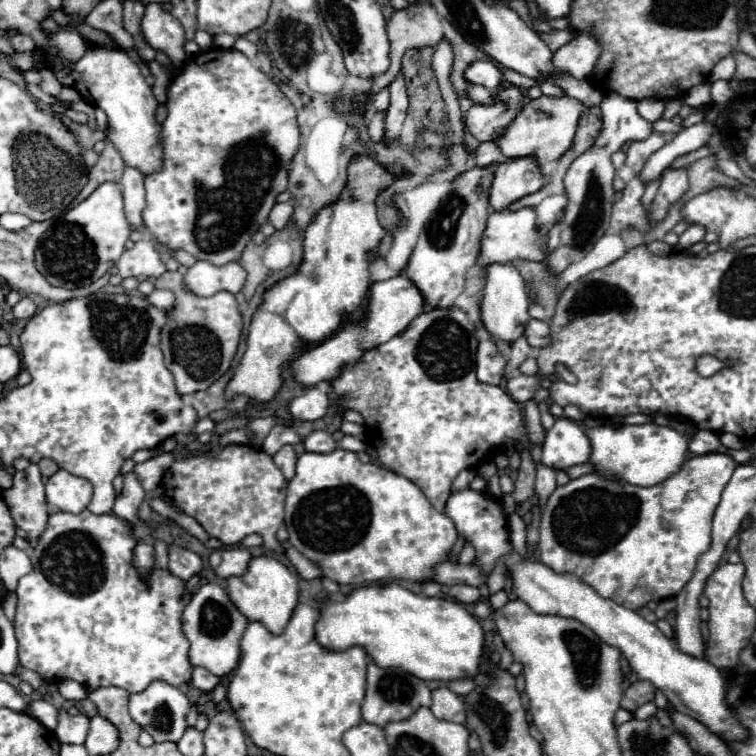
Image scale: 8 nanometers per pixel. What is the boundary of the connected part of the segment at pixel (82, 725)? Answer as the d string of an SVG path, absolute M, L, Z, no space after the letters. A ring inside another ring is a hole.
M59 711L59 725L55 729L55 735L61 743L67 745L85 745L85 735L89 733L89 717L79 713L71 717L65 711Z

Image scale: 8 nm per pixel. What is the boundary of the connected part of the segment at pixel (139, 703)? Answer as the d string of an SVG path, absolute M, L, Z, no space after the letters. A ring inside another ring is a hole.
M153 681L145 691L133 693L129 697L129 713L131 717L141 725L141 729L147 729L147 733L155 741L179 741L187 729L187 713L191 709L189 699L179 687Z

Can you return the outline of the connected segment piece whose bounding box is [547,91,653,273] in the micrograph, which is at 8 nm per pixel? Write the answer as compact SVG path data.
M615 91L603 95L601 101L601 129L595 137L595 143L581 153L569 167L565 175L565 191L567 191L567 207L559 223L547 235L547 267L553 273L561 273L569 263L583 259L595 245L595 241L607 231L611 207L613 207L613 179L615 167L611 163L611 155L617 153L627 141L641 141L653 133L651 121L643 119L637 111L637 101L625 99Z

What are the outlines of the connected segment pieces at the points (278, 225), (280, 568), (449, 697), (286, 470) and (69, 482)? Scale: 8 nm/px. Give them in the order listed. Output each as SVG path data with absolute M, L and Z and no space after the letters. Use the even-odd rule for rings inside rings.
M275 203L271 213L269 213L269 221L273 223L275 229L283 229L287 225L291 213L293 213L293 205L291 203Z
M259 555L259 557L251 557L249 567L243 575L227 579L227 583L229 583L227 593L229 593L231 601L237 605L237 609L249 621L263 621L271 633L279 635L285 629L285 625L297 605L297 599L299 599L297 581L299 581L299 577L295 573L291 573L285 563L281 563L279 559L275 559L271 555Z
M439 687L433 691L433 705L431 711L437 719L453 721L453 723L465 723L465 701L457 693L453 693L447 687Z
M291 445L281 447L281 449L273 455L273 461L275 461L277 467L283 471L283 475L285 475L287 481L295 475L295 461L297 461L297 455L295 455L295 449L293 449Z
M65 469L53 473L45 483L47 503L59 511L79 513L87 507L93 495L93 487L87 479L71 475Z

